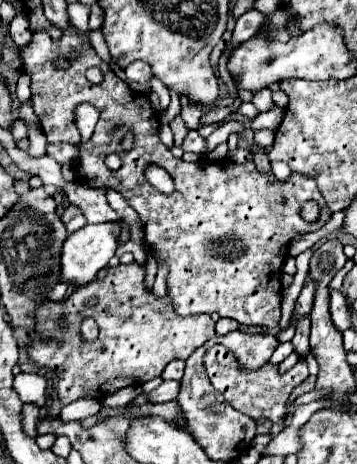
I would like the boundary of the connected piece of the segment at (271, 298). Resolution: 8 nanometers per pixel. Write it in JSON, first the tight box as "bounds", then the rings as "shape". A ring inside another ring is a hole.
{"bounds":[18,31,332,327],"shape":[[[44,31],[34,33],[32,41],[28,45],[24,45],[18,55],[22,61],[22,71],[30,75],[30,89],[32,89],[32,107],[36,117],[40,119],[40,127],[48,139],[48,143],[76,143],[80,145],[80,131],[78,125],[74,121],[74,111],[78,105],[82,103],[90,103],[96,109],[100,109],[100,119],[96,123],[96,131],[90,137],[88,143],[80,145],[80,163],[78,163],[78,179],[88,183],[90,187],[110,187],[120,191],[128,205],[132,209],[136,209],[136,213],[140,215],[140,219],[144,221],[146,227],[146,243],[154,249],[158,259],[166,259],[170,265],[170,273],[168,273],[168,295],[172,297],[174,309],[178,315],[190,315],[190,313],[216,313],[220,317],[230,317],[236,319],[238,323],[244,325],[266,325],[266,327],[278,327],[280,323],[280,269],[282,263],[286,259],[288,253],[288,243],[296,233],[308,233],[308,231],[316,231],[320,229],[332,215],[332,211],[326,207],[316,183],[306,177],[306,175],[298,175],[292,173],[284,183],[276,181],[276,179],[268,179],[264,175],[260,175],[254,167],[254,163],[242,163],[242,165],[220,165],[216,161],[208,161],[202,159],[200,163],[184,163],[182,159],[174,159],[174,155],[170,153],[170,149],[166,145],[162,145],[160,137],[158,137],[158,113],[152,111],[150,101],[132,91],[130,87],[124,85],[122,79],[118,79],[118,75],[96,55],[96,51],[92,49],[92,45],[80,41],[76,35],[72,33],[64,33],[62,37],[66,39],[66,49],[70,51],[70,65],[66,69],[56,67],[56,57],[58,57],[58,43],[54,43],[50,39],[50,35],[46,35]],[[90,67],[100,67],[104,79],[102,83],[94,85],[86,79],[86,71]],[[132,131],[136,135],[136,143],[132,147],[132,151],[122,151],[120,147],[120,139],[122,133]],[[116,153],[122,159],[122,167],[118,171],[110,171],[104,163],[104,159]],[[148,163],[156,163],[160,167],[164,167],[174,183],[176,183],[176,191],[172,195],[162,195],[160,191],[156,191],[150,183],[146,183],[144,179],[144,167]],[[306,201],[316,201],[320,205],[320,219],[314,223],[308,223],[302,219],[300,209]]]}

